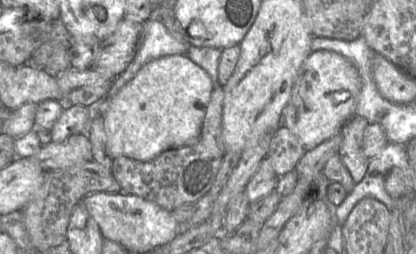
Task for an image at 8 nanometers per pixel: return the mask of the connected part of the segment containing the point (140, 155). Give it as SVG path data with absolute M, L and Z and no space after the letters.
M186 54L149 61L103 110L110 155L147 162L165 150L194 144L200 137L212 91L210 76Z

